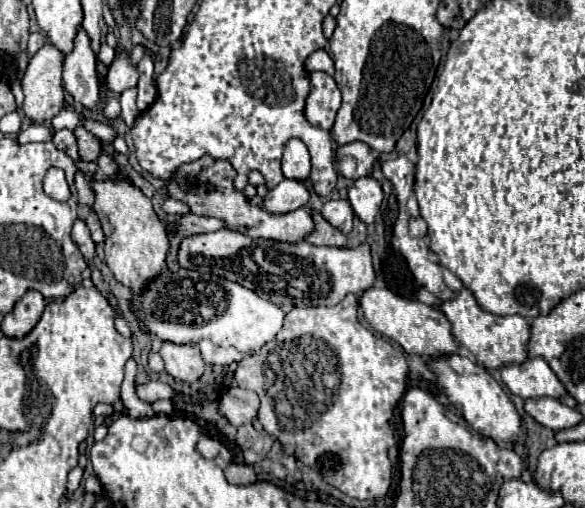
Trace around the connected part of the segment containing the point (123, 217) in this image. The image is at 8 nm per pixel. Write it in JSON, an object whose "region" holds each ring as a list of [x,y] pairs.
{"region":[[[69,129],[55,131],[53,143],[57,149],[65,151],[75,161],[79,171],[91,177],[91,189],[95,193],[93,211],[97,213],[105,233],[105,263],[113,271],[117,281],[127,285],[133,293],[139,293],[147,285],[147,281],[159,275],[165,267],[165,255],[169,249],[165,223],[157,217],[151,199],[139,187],[125,179],[113,181],[113,175],[121,175],[121,167],[113,157],[101,153],[95,161],[85,161],[77,153],[77,139]]]}

